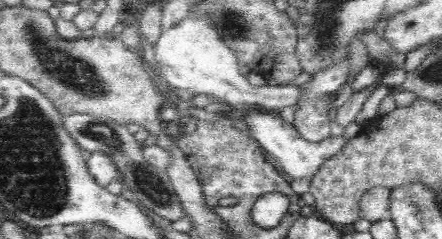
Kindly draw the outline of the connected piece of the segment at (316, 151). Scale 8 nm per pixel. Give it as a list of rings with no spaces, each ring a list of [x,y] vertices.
[[[252,108],[252,111],[244,118],[246,124],[252,128],[252,133],[258,144],[264,148],[264,151],[273,157],[279,163],[284,175],[295,179],[311,178],[326,161],[332,159],[334,155],[340,152],[340,149],[347,143],[345,138],[339,133],[326,137],[319,143],[309,143],[302,139],[292,124],[286,123],[275,113],[270,113],[259,108]]]

